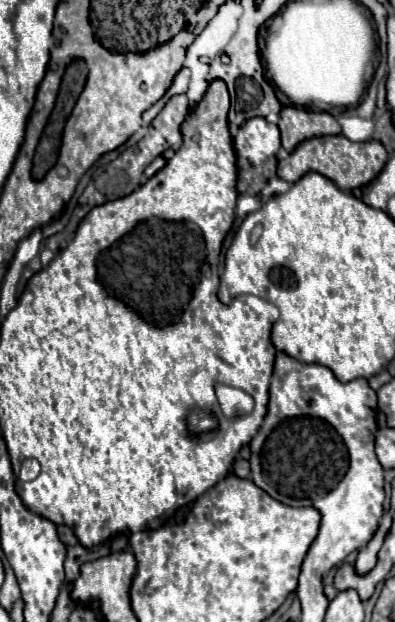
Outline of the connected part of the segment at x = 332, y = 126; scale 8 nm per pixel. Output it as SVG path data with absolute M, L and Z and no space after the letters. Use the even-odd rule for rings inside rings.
M284 106L278 128L282 134L282 148L292 152L300 142L314 136L340 134L338 120L328 112L312 112L296 106Z

